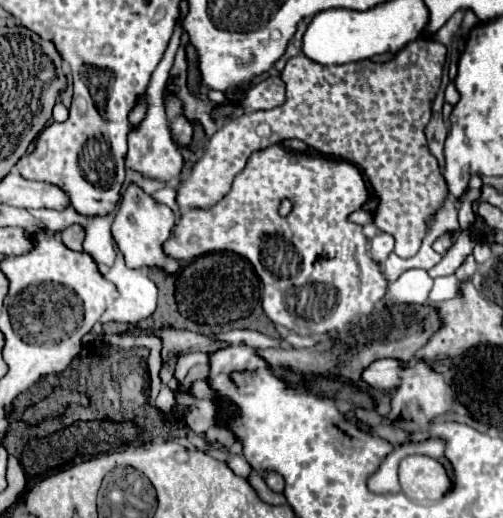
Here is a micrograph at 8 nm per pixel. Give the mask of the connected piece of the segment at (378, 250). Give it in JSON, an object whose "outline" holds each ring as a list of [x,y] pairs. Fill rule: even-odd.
{"outline":[[[379,232],[379,234],[371,240],[371,256],[373,256],[373,260],[383,262],[391,252],[393,252],[393,238],[391,238],[391,234]]]}

